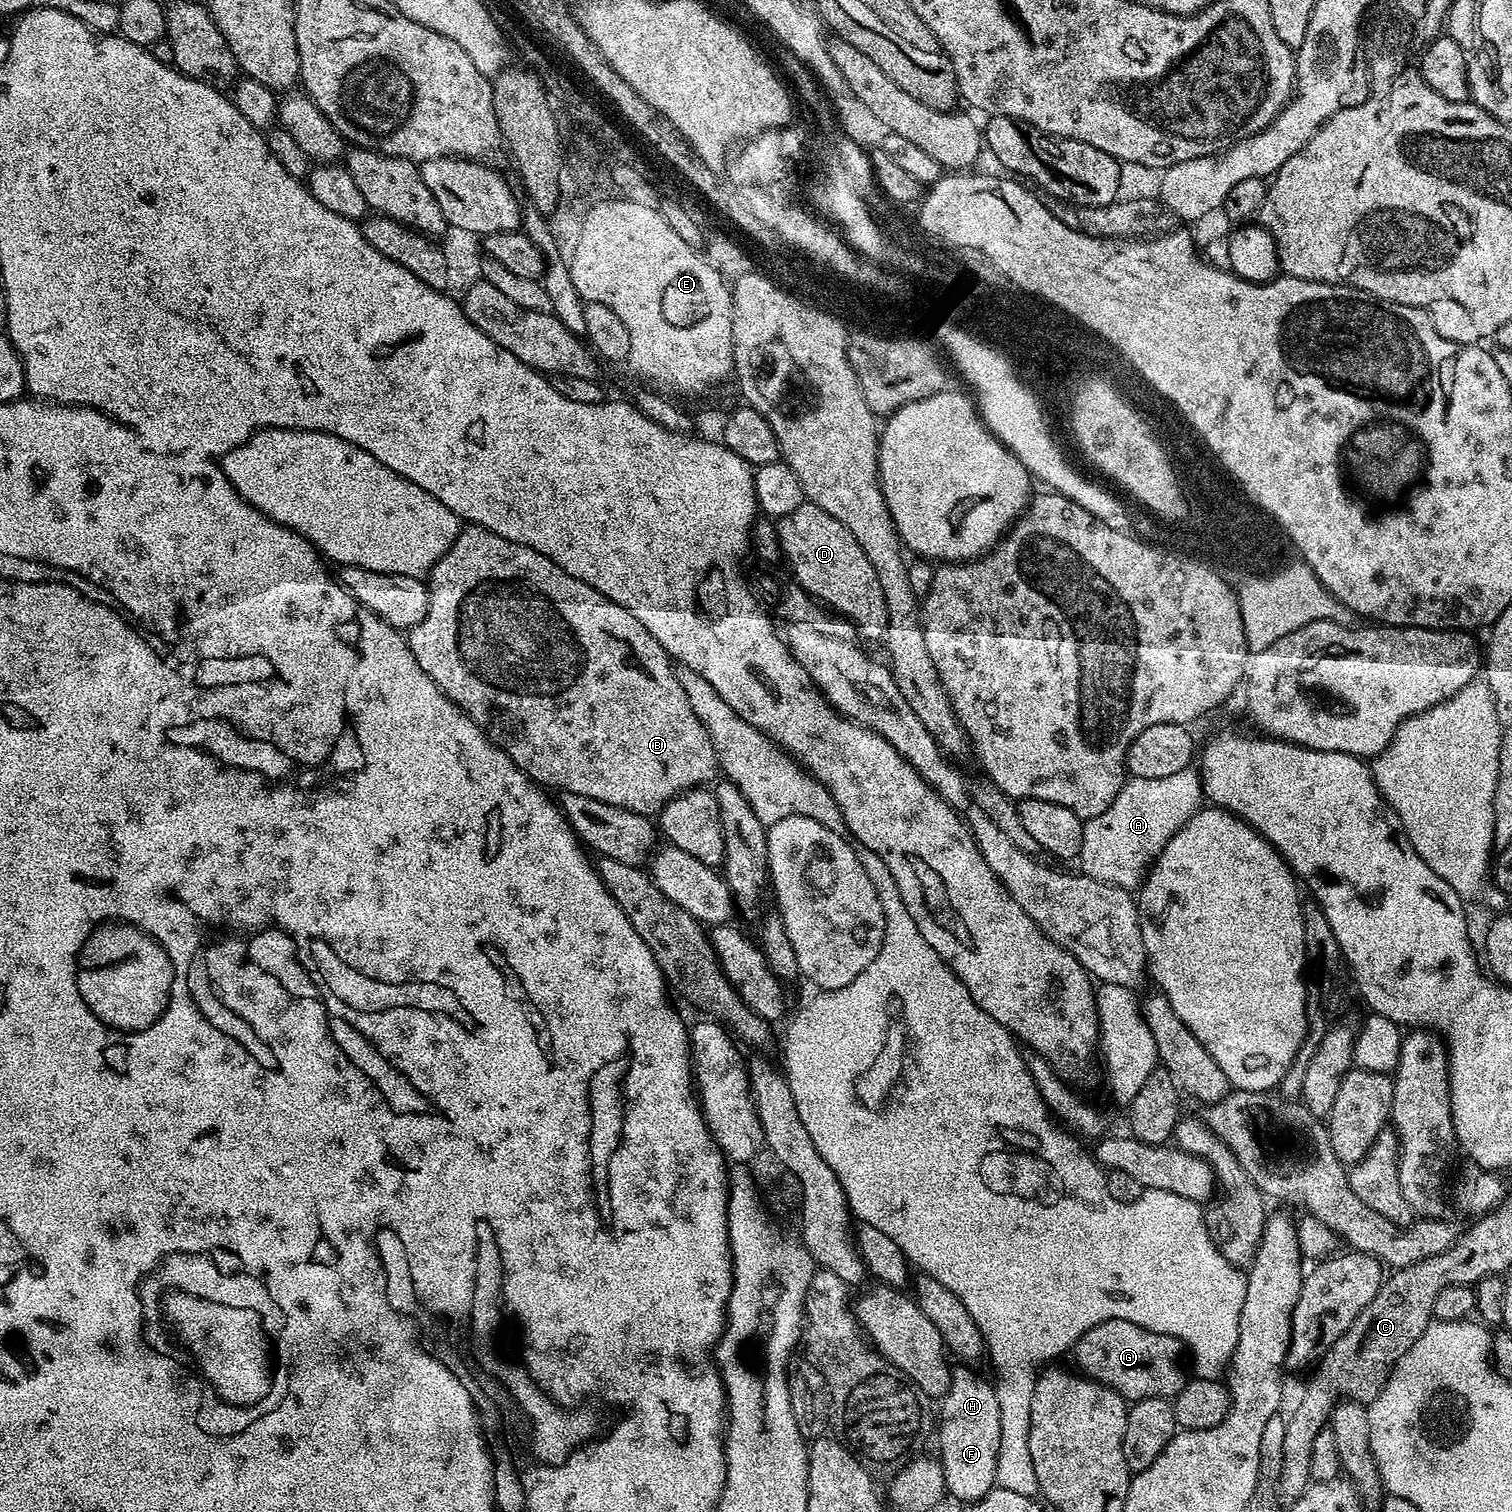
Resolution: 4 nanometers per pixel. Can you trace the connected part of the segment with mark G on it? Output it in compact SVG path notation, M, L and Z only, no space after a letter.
M1122 1318L1094 1326L1082 1336L1074 1349L1075 1367L1083 1375L1089 1380L1097 1380L1107 1388L1113 1388L1129 1402L1155 1396L1175 1398L1188 1381L1187 1375L1184 1376L1180 1368L1182 1354L1184 1355L1184 1347L1178 1338L1146 1330Z

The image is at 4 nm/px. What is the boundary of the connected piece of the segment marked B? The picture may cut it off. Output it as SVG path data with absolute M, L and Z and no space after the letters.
M482 524L461 527L450 550L446 550L446 554L438 558L431 572L427 573L426 583L426 618L422 618L422 622L418 622L413 628L407 629L406 639L410 650L422 670L426 670L435 684L455 704L459 704L478 727L488 733L489 740L497 744L528 775L528 779L549 789L560 788L561 793L586 794L590 798L598 798L598 802L606 802L651 817L659 813L675 796L682 795L689 788L707 785L707 780L717 774L716 750L711 736L691 709L686 691L676 677L672 657L660 645L658 638L654 638L654 634L650 634L650 630L646 630L646 626L642 626L642 622L638 622L638 618L630 614L630 610L618 606L618 602L606 598L601 592L594 590L594 586L566 574L566 570L559 568L538 550L525 544L510 542Z

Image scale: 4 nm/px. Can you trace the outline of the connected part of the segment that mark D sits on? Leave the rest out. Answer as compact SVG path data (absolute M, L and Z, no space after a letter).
M803 502L792 513L779 517L776 529L780 535L780 551L783 559L788 560L792 567L791 575L801 584L812 597L815 597L820 604L827 606L833 613L839 614L852 622L858 632L868 640L876 640L885 635L888 630L888 615L886 614L886 598L882 598L882 586L878 586L878 574L874 566L870 564L870 558L858 546L854 534L838 522L826 510L822 510L817 504Z

